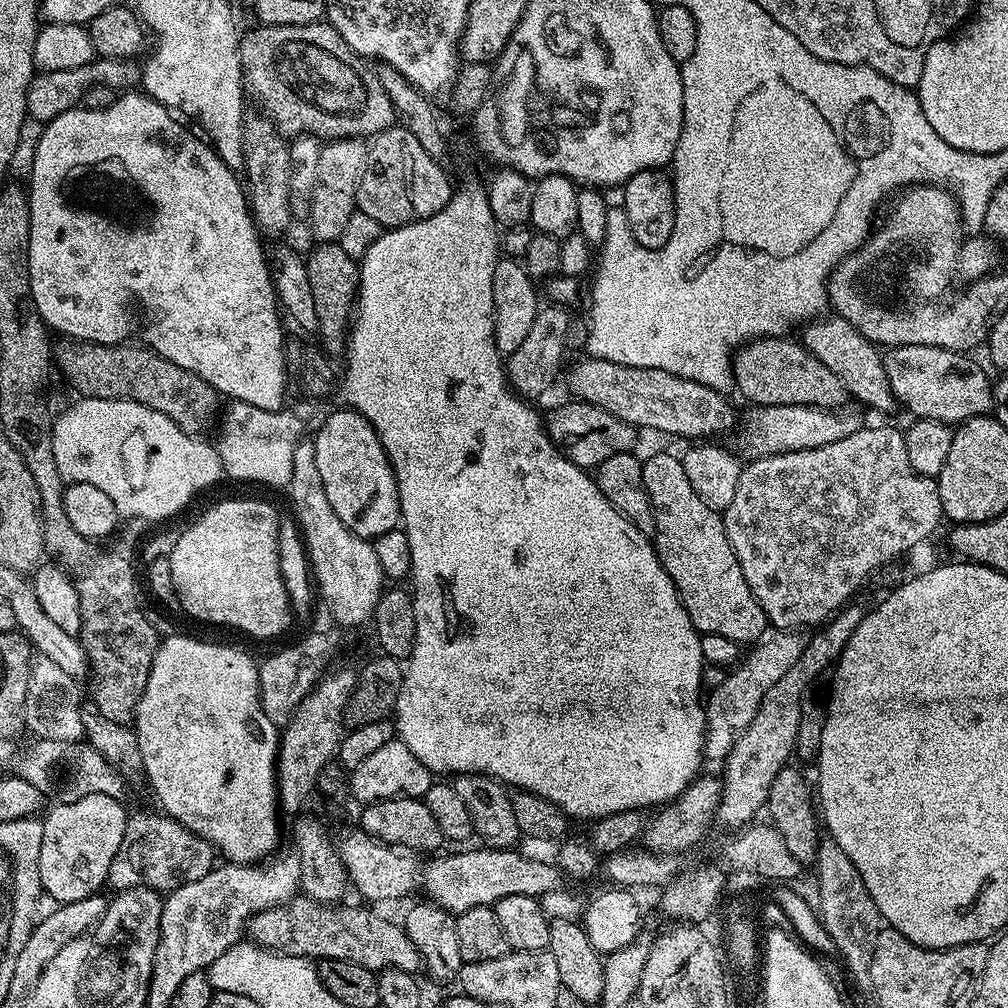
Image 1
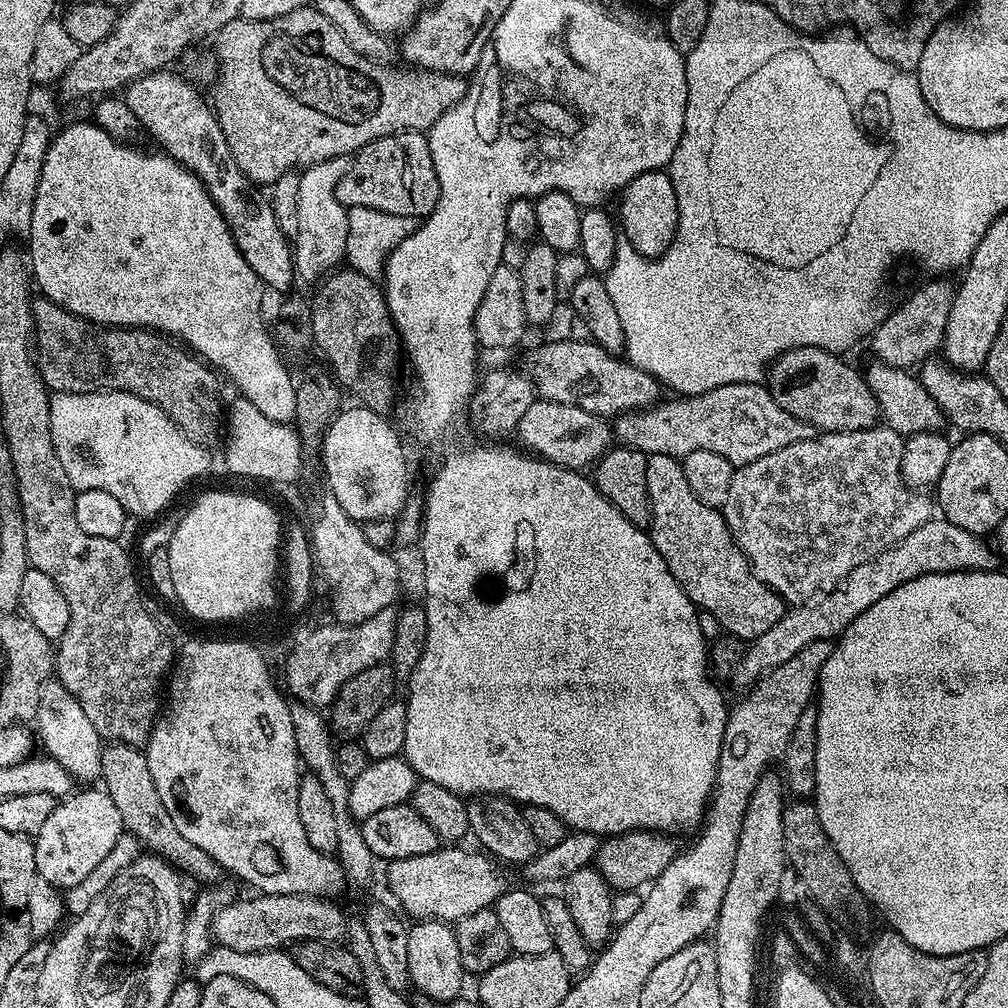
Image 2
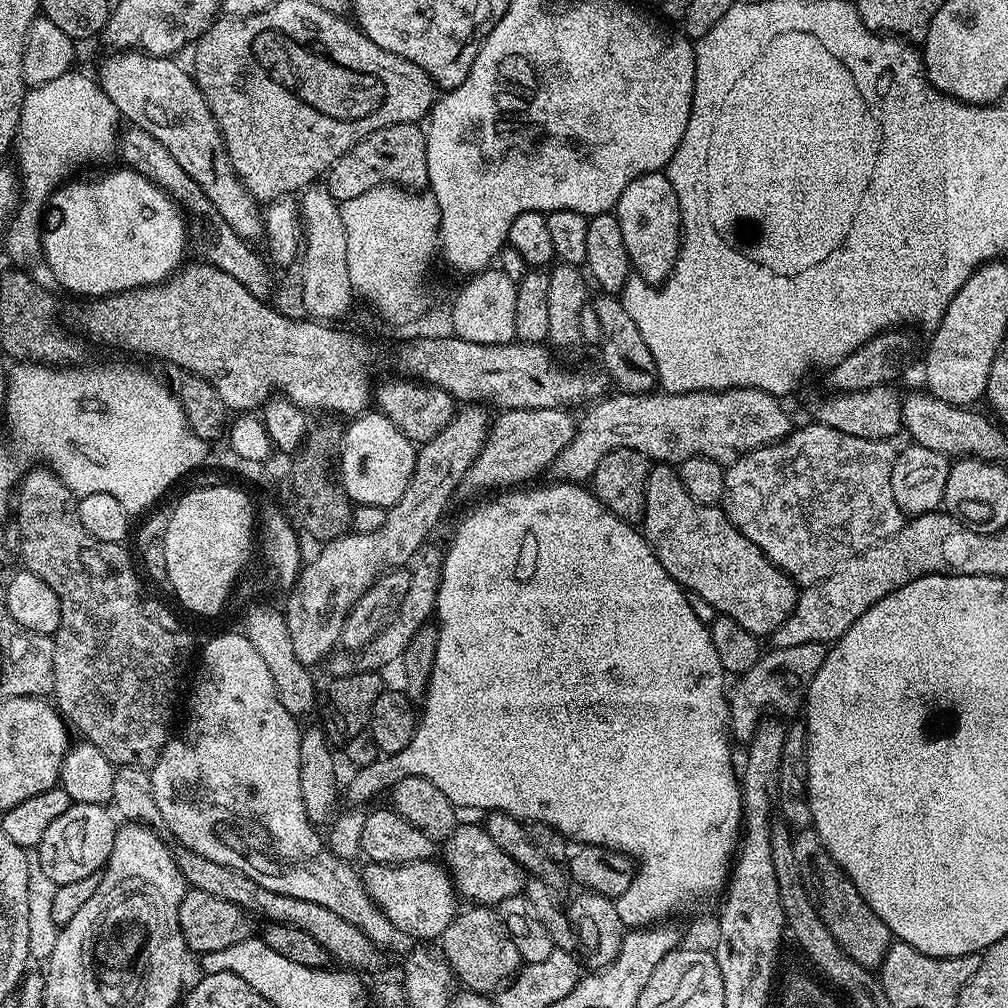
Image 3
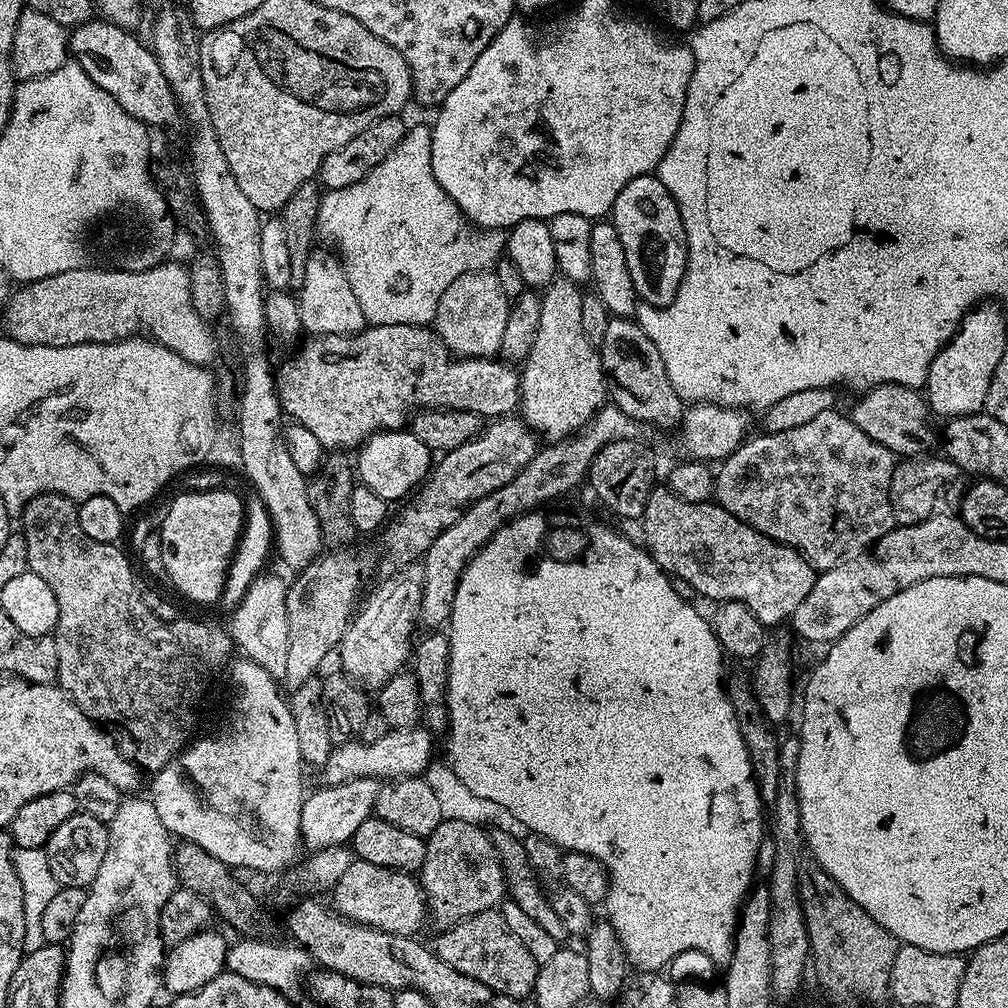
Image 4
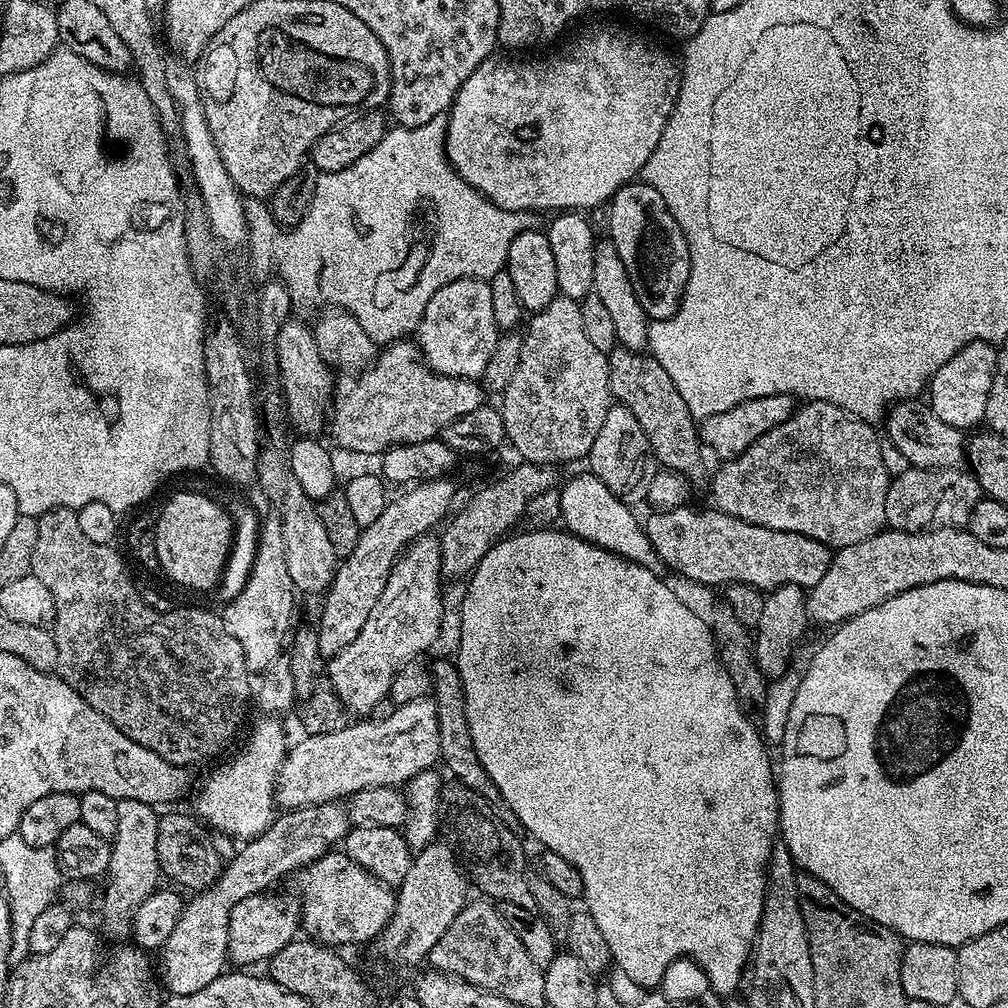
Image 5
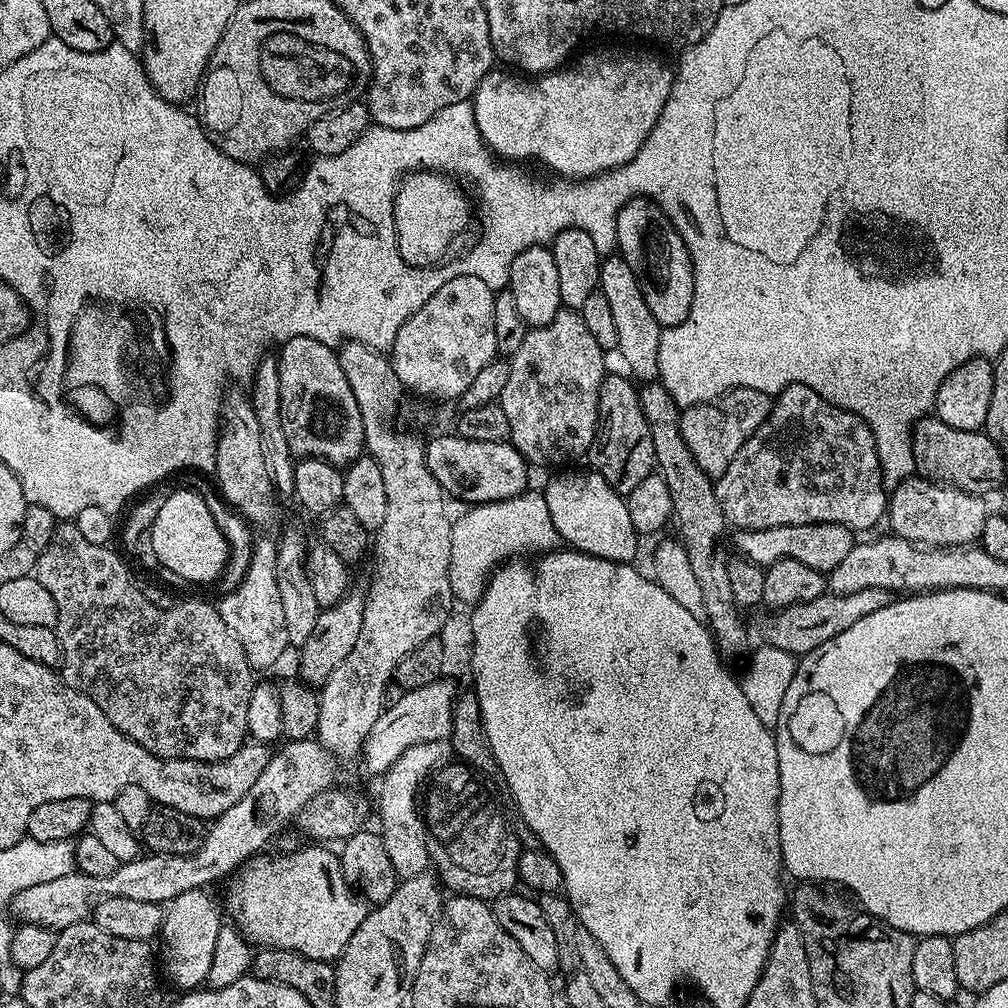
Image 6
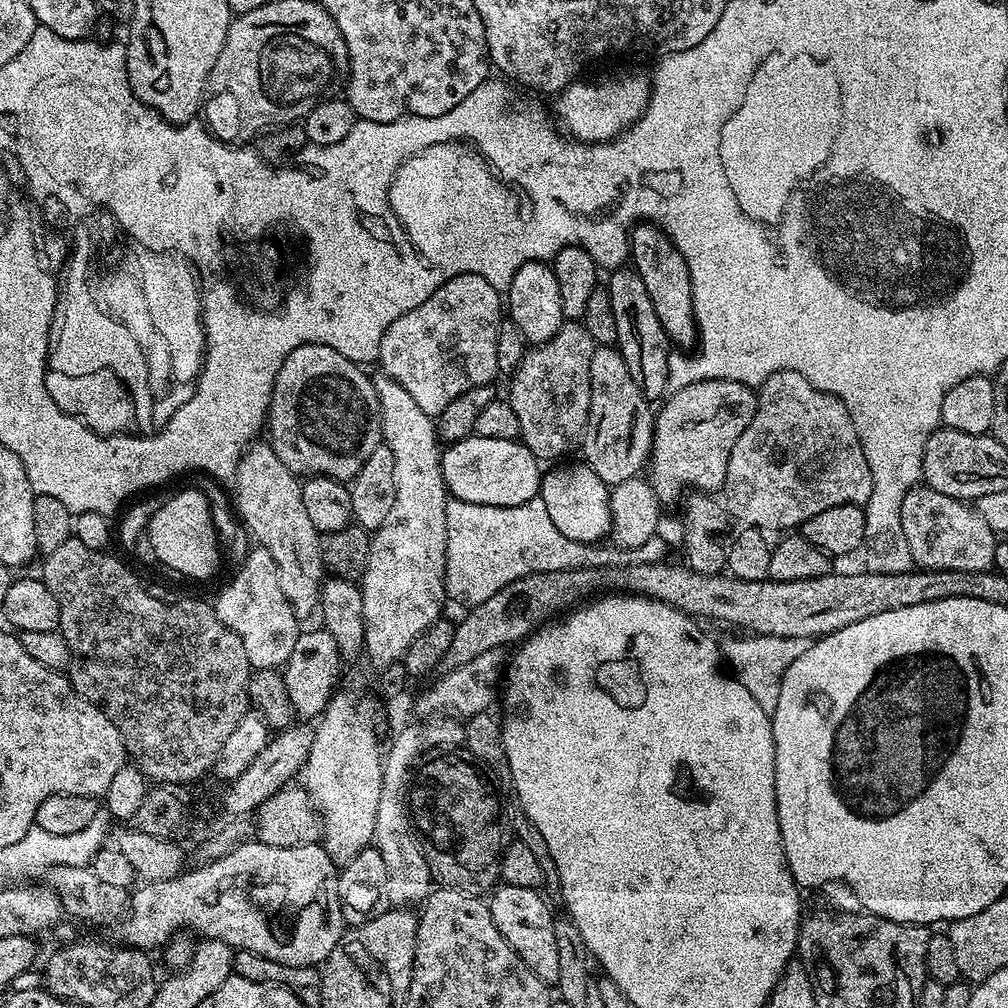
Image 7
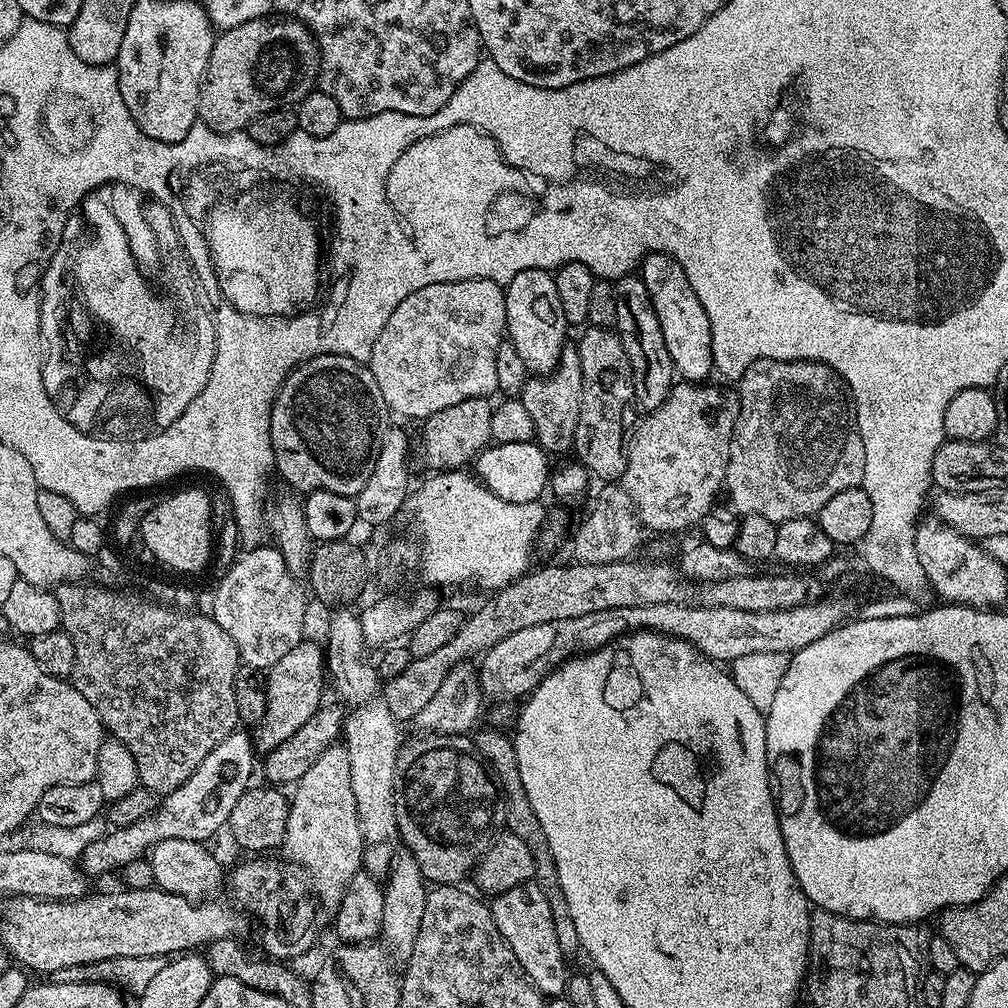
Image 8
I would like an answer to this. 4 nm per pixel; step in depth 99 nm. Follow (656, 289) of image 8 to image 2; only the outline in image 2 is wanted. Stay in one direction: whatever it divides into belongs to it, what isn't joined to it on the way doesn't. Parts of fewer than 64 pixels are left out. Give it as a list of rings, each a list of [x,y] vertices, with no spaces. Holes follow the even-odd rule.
[[[667,171],[638,174],[624,187],[624,191],[619,193],[619,200],[618,224],[622,229],[623,239],[624,236],[628,239],[628,244],[637,252],[637,257],[658,257],[676,242],[678,198],[674,182]]]

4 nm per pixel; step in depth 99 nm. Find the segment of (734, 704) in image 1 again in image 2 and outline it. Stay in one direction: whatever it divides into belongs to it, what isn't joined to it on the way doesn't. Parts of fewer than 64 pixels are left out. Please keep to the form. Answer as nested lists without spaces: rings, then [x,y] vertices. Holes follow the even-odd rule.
[[[933,518],[926,521],[918,526],[918,530],[914,530],[914,534],[906,534],[902,542],[870,558],[870,562],[854,566],[850,574],[844,576],[831,590],[825,591],[815,602],[785,611],[783,618],[770,626],[766,634],[745,647],[741,664],[730,677],[731,683],[736,683],[740,690],[747,690],[767,672],[782,666],[782,662],[790,662],[790,658],[794,658],[794,654],[798,654],[802,646],[810,646],[810,642],[819,640],[835,641],[844,633],[846,626],[850,626],[850,622],[854,622],[854,618],[862,614],[862,610],[870,610],[870,606],[886,598],[890,590],[898,590],[898,586],[914,578],[943,572],[993,571],[997,567],[998,556],[993,545],[986,541],[984,536],[962,530],[962,526],[954,526],[954,522],[946,519]]]

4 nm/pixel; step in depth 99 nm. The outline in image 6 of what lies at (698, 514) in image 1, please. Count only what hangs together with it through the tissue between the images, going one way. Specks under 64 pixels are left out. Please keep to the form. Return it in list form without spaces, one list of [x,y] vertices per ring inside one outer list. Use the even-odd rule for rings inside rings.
[[[818,522],[817,524],[799,524],[798,526],[774,526],[773,528],[750,528],[735,533],[736,548],[739,555],[751,564],[767,566],[782,558],[794,558],[814,570],[830,574],[846,554],[858,542],[853,529],[846,524]]]

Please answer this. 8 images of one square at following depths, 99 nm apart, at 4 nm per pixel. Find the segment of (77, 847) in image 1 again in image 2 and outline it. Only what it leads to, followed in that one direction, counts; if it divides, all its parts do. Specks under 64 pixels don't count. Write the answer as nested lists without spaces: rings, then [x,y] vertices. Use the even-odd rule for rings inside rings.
[[[73,791],[57,803],[54,814],[46,818],[42,830],[34,837],[36,875],[61,890],[78,886],[78,882],[89,876],[94,866],[98,866],[98,862],[110,854],[114,842],[118,842],[125,832],[118,806],[114,806],[107,792]]]

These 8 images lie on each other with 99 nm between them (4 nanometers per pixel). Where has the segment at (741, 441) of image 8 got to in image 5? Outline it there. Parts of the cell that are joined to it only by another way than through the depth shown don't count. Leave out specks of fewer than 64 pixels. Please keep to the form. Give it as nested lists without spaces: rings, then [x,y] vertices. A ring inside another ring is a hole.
[[[809,400],[801,403],[794,415],[786,418],[786,422],[782,422],[782,426],[774,426],[774,430],[762,434],[762,438],[758,438],[758,442],[751,444],[735,460],[725,460],[719,465],[721,468],[717,470],[716,477],[712,480],[712,496],[716,499],[715,507],[734,518],[742,518],[754,526],[766,526],[770,530],[786,530],[794,534],[806,534],[806,538],[814,538],[833,550],[854,546],[858,542],[866,542],[866,538],[885,531],[888,523],[886,518],[886,494],[888,493],[890,477],[886,470],[886,462],[882,458],[881,437],[879,440],[872,428],[875,427],[869,421],[860,420],[854,414],[850,414],[830,402]]]

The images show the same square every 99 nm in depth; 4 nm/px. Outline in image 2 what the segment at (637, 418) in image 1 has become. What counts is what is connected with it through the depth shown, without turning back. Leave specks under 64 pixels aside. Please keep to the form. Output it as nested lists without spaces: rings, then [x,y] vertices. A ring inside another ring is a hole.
[[[563,338],[534,349],[530,375],[539,399],[578,406],[578,410],[586,410],[605,418],[615,418],[626,412],[653,407],[661,399],[661,381],[646,374],[646,370],[628,363],[627,359],[607,352],[592,340],[574,341]]]

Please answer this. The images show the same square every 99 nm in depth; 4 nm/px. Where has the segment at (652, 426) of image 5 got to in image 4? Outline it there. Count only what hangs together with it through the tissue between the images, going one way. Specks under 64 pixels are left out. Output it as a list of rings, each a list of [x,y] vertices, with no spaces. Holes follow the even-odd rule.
[[[609,319],[605,338],[602,339],[598,351],[604,367],[608,396],[618,410],[622,410],[631,420],[641,425],[653,424],[656,428],[675,429],[683,421],[685,401],[680,399],[678,390],[670,386],[670,377],[666,374],[662,354],[658,354],[654,342],[646,338],[635,319]]]

